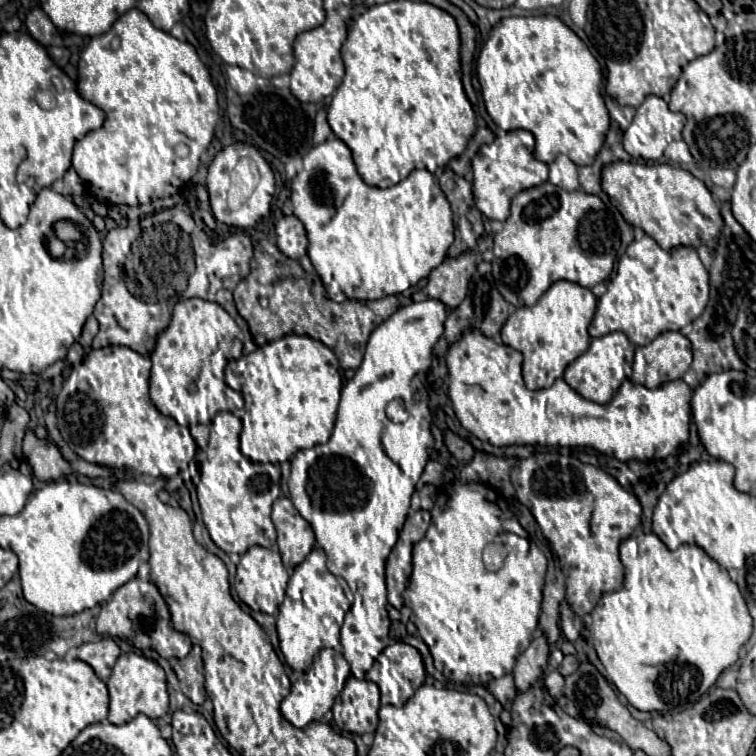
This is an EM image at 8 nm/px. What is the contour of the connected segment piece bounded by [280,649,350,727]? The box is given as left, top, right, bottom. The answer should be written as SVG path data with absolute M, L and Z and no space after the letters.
M322 649L314 658L314 665L310 671L306 671L294 685L290 695L282 701L280 711L282 715L294 725L294 727L306 727L312 721L322 719L334 705L334 699L340 695L340 691L344 689L346 679L350 677L350 667L346 663L346 659L342 657L342 653L334 651L334 649Z

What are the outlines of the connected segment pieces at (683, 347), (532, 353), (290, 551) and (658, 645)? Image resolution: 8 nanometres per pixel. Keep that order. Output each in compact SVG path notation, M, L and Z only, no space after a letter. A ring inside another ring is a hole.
M666 331L652 343L636 349L632 381L654 389L662 383L682 379L690 363L690 341L680 331Z
M556 281L532 307L516 309L502 327L502 343L524 355L524 381L528 389L550 387L564 369L580 357L588 345L588 325L596 311L596 297L590 289L572 281Z
M280 497L274 503L272 521L278 533L278 549L282 555L282 563L286 565L286 569L294 569L314 549L314 531L286 497Z
M646 533L646 535L634 535L628 537L626 541L622 541L620 545L620 561L624 565L624 585L622 589L614 591L614 593L604 593L598 601L598 605L591 612L592 624L590 632L594 640L596 653L602 661L602 665L606 667L606 673L610 677L610 681L616 685L616 689L628 699L628 703L640 711L682 711L690 705L694 705L694 701L698 701L718 679L718 675L734 665L738 661L738 653L740 647L750 639L752 635L752 617L748 613L748 607L742 599L742 593L738 589L738 585L728 577L726 567L720 567L712 557L708 557L698 545L680 545L676 551L670 551L654 533ZM677 658L683 659L683 663L687 665L678 665Z

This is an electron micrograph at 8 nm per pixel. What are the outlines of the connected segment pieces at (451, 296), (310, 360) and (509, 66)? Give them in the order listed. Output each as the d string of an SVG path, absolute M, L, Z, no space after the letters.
M464 251L456 259L444 259L444 263L438 265L428 277L428 297L442 301L448 311L454 311L464 301L474 271L476 263L472 251Z
M286 335L278 341L257 347L250 355L243 355L240 359L228 363L226 383L238 393L242 389L245 413L242 417L240 450L248 459L280 464L288 461L296 451L326 443L330 439L336 421L336 409L340 403L342 377L336 355L320 341L314 341L306 335Z
M530 15L530 17L504 17L496 23L476 59L476 75L482 87L482 97L492 121L504 129L526 129L534 135L534 157L544 163L552 163L558 153L568 155L576 165L590 165L604 143L610 117L600 95L602 69L584 41L554 15Z

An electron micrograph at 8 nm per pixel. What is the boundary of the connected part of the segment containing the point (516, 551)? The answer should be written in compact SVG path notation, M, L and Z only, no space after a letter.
M454 483L454 485L450 485L450 487L446 487L438 493L438 499L436 499L434 509L432 509L432 523L430 523L424 539L418 541L414 545L414 551L412 551L414 569L412 569L410 585L404 593L404 599L406 599L406 606L412 611L410 621L416 625L417 634L426 643L432 657L434 657L434 667L446 679L462 681L462 683L488 683L492 679L500 679L500 677L512 673L518 655L528 649L528 645L532 641L532 635L536 631L536 625L538 625L538 613L540 613L540 603L542 603L542 587L544 587L544 581L546 581L547 564L548 560L544 557L542 549L534 541L530 541L528 533L520 527L520 523L512 517L512 513L506 513L506 509L502 509L500 495L494 489L490 489L488 485L474 485L474 483L460 485L460 483Z

